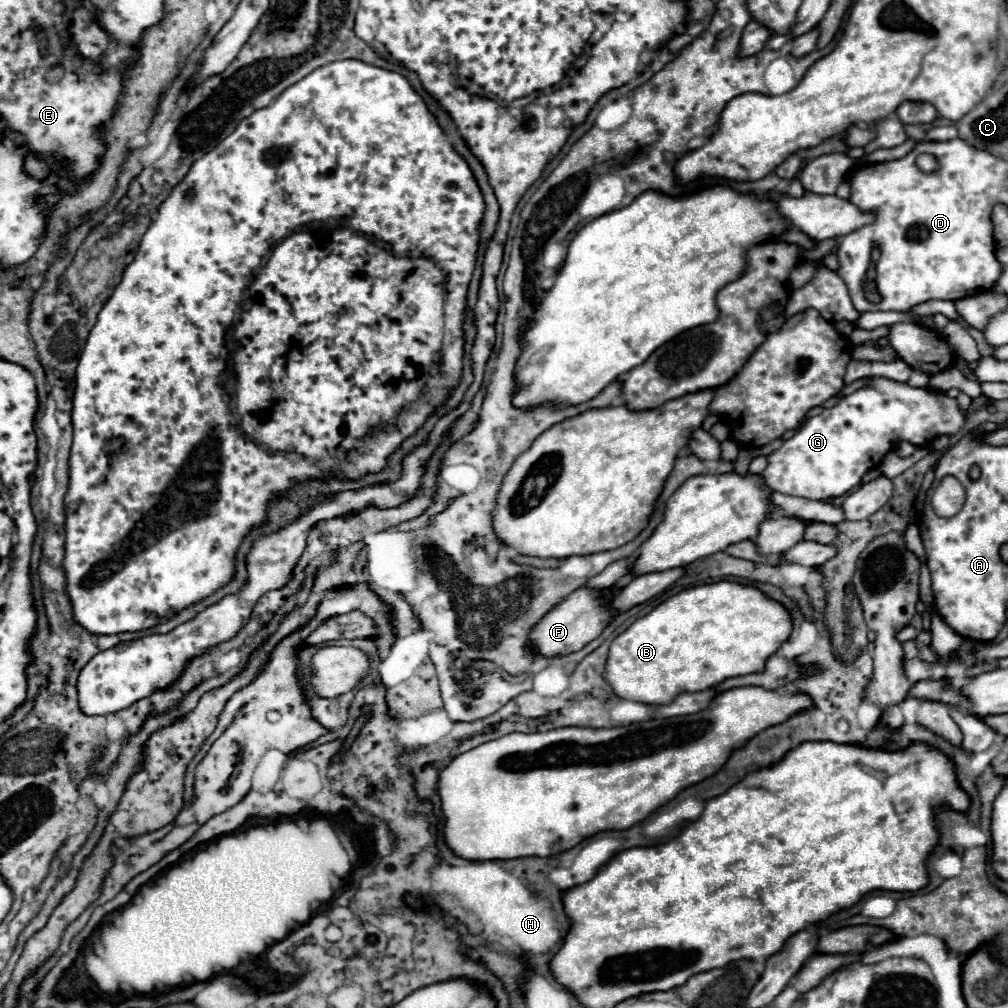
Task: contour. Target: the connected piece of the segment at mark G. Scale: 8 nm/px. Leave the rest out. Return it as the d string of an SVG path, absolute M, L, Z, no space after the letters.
M871 376L869 382L853 394L841 398L835 406L823 408L817 416L807 418L801 428L783 442L783 446L767 456L767 468L759 474L765 488L789 496L807 500L823 500L829 496L843 496L861 484L867 470L877 468L883 456L897 448L899 442L907 440L915 446L929 446L937 436L953 436L965 422L965 412L959 410L957 402L945 392L929 388L913 388L903 382L895 382L881 376Z

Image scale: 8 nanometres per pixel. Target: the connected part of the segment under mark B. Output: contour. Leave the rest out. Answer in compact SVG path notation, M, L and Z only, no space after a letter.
M729 580L701 584L667 598L653 612L637 618L625 632L621 632L609 646L603 678L613 688L613 694L623 700L653 706L669 704L677 692L701 692L713 688L713 684L719 684L721 680L757 672L757 668L761 668L761 664L777 652L789 634L791 618L787 610L757 588L741 586Z

